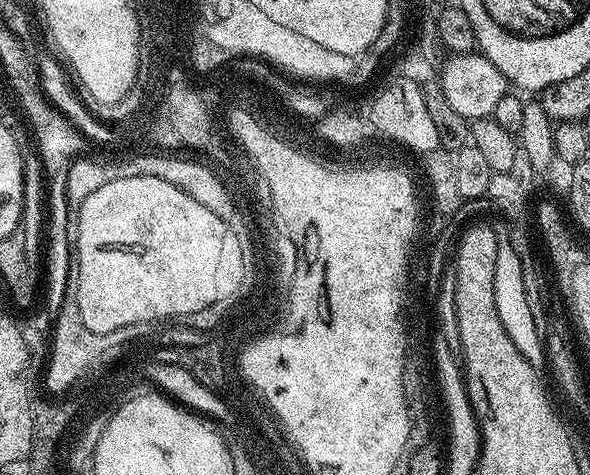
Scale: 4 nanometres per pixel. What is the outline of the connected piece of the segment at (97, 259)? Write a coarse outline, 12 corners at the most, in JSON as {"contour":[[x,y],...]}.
{"contour":[[163,179],[75,213],[87,331],[216,306],[225,223]]}

